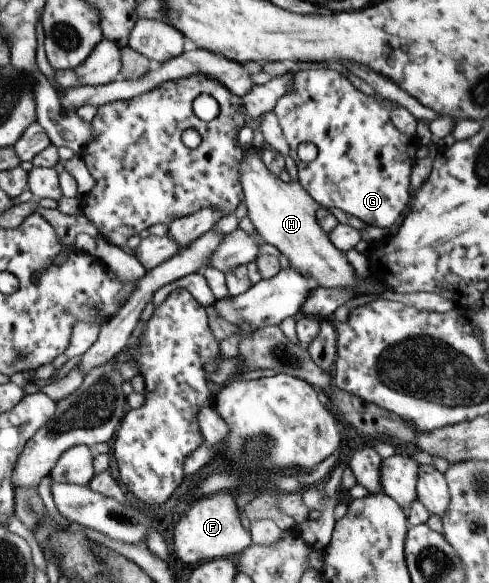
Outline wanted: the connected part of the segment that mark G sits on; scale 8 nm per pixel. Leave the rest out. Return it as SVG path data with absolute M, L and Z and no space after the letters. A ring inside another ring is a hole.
M296 68L292 80L293 91L284 93L275 102L272 112L288 143L288 155L296 165L299 185L325 209L340 209L373 227L391 227L410 198L407 187L412 165L416 161L415 150L419 145L416 137L401 135L389 119L388 105L379 104L372 96L361 93L335 70ZM299 143L313 143L316 147L315 159L310 162L299 160L295 154Z

